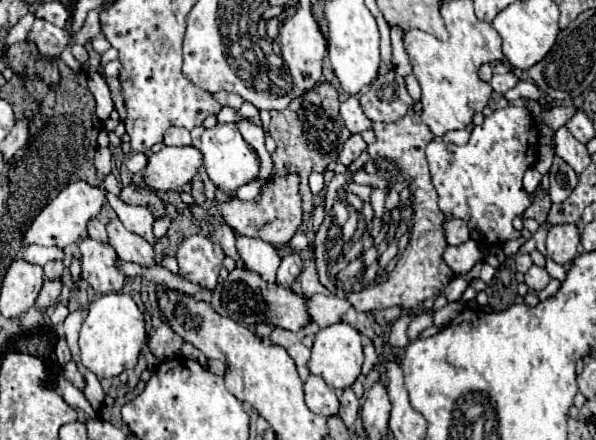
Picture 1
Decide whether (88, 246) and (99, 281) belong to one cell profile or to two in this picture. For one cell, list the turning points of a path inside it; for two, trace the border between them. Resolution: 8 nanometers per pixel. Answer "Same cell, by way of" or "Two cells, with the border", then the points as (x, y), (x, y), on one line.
Same cell, by way of (96, 253), (100, 281)

